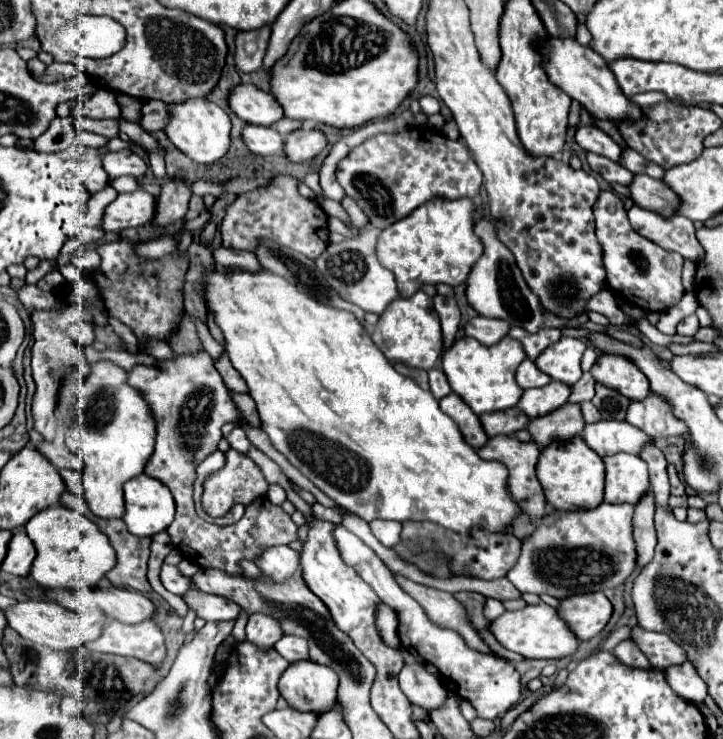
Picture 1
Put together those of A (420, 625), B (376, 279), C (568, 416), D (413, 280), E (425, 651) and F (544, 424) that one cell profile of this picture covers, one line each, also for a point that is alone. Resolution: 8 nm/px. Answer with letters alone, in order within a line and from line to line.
A E
B
C F
D

